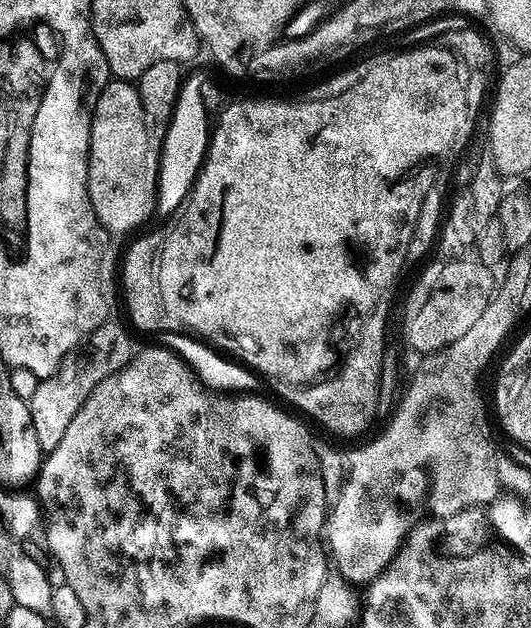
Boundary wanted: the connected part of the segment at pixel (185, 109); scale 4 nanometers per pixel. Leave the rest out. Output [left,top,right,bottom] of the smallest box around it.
[156,72,210,215]

